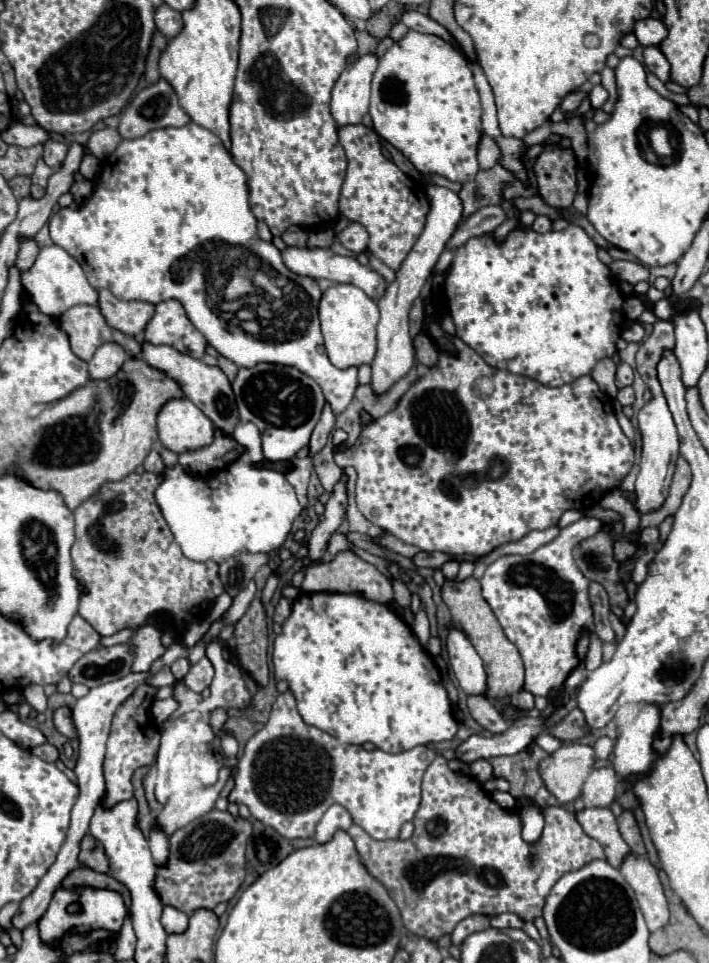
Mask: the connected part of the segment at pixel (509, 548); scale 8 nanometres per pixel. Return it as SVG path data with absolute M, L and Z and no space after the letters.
M549 526L549 528L545 528L545 530L533 530L533 532L529 532L525 538L521 538L519 542L503 544L501 548L493 550L491 554L479 558L479 562L491 564L493 560L497 560L499 556L505 556L505 554L531 554L531 552L535 552L539 546L551 542L559 532L561 532L559 526Z

